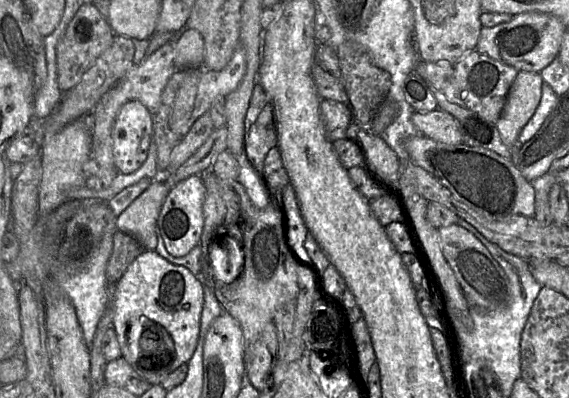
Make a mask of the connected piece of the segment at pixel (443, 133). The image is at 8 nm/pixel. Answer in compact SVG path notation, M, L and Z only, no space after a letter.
M439 108L426 113L414 112L411 120L418 134L445 144L463 143L455 118Z

